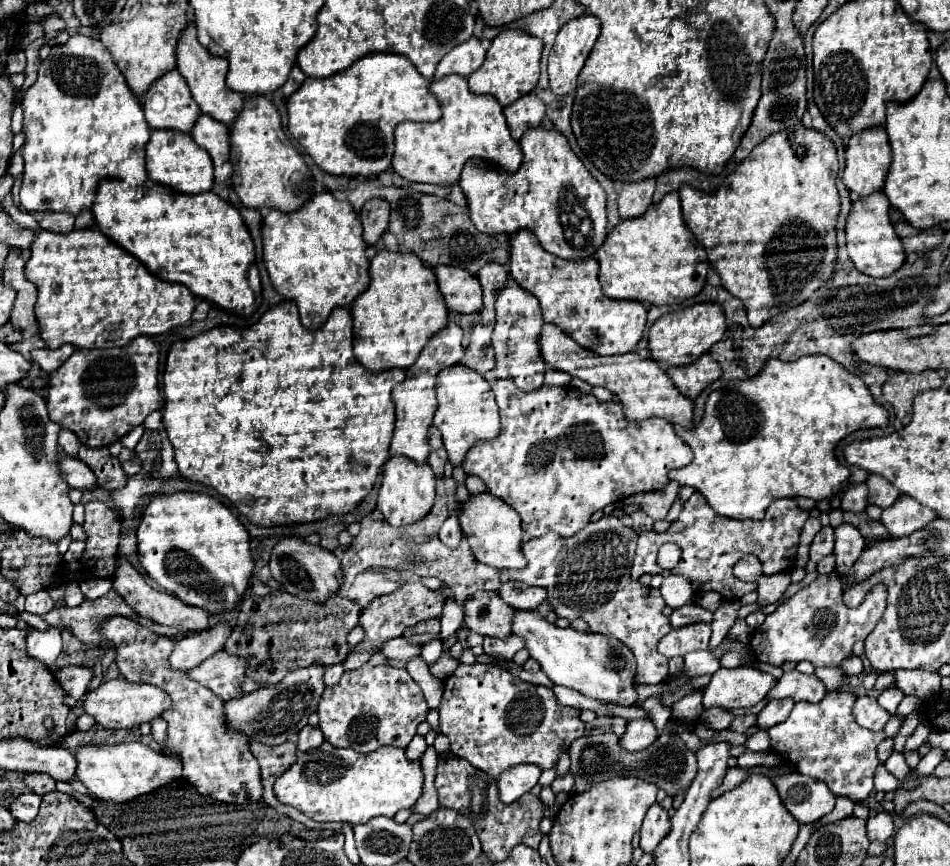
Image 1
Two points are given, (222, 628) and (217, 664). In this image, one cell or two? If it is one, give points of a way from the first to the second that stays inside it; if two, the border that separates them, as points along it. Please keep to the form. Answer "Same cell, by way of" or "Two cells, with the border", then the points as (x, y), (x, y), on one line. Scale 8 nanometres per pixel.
Two cells, with the border (188, 672), (190, 669), (198, 667), (200, 663), (209, 659), (218, 651), (224, 650)

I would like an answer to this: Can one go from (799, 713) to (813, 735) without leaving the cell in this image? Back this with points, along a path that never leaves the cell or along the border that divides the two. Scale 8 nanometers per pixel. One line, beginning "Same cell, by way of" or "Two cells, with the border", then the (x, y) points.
Same cell, by way of (807, 725)

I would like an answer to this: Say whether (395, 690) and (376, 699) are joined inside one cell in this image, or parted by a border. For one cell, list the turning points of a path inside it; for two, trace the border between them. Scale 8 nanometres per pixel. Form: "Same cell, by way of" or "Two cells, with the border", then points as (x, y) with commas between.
Same cell, by way of (385, 696)

